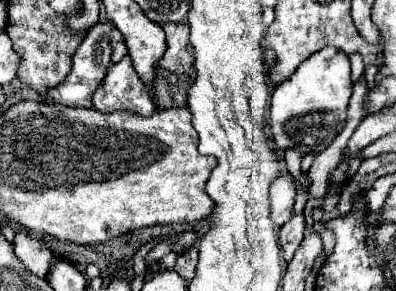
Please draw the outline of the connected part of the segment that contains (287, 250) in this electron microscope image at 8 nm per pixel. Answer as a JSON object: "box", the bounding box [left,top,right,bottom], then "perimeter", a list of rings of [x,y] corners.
{"box":[278,214,305,262],"perimeter":[[[296,214],[292,219],[284,225],[284,228],[280,228],[278,234],[278,240],[280,248],[282,248],[282,258],[286,262],[292,260],[296,248],[300,246],[300,242],[303,240],[303,232],[305,230],[304,215]]]}

